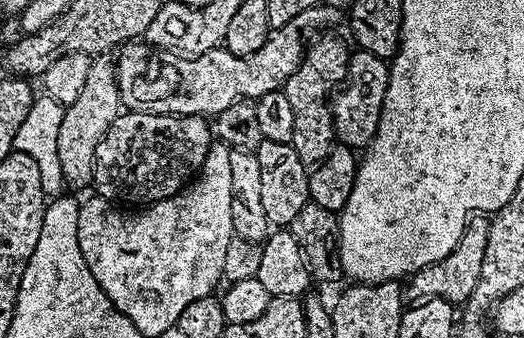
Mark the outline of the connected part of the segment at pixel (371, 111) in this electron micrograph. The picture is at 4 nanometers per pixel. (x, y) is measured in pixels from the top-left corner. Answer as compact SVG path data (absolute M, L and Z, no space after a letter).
M362 50L350 53L346 81L336 91L331 105L335 139L342 147L360 150L359 148L366 149L370 145L381 122L381 110L389 86L390 73L388 61L377 58L377 54L369 54Z

